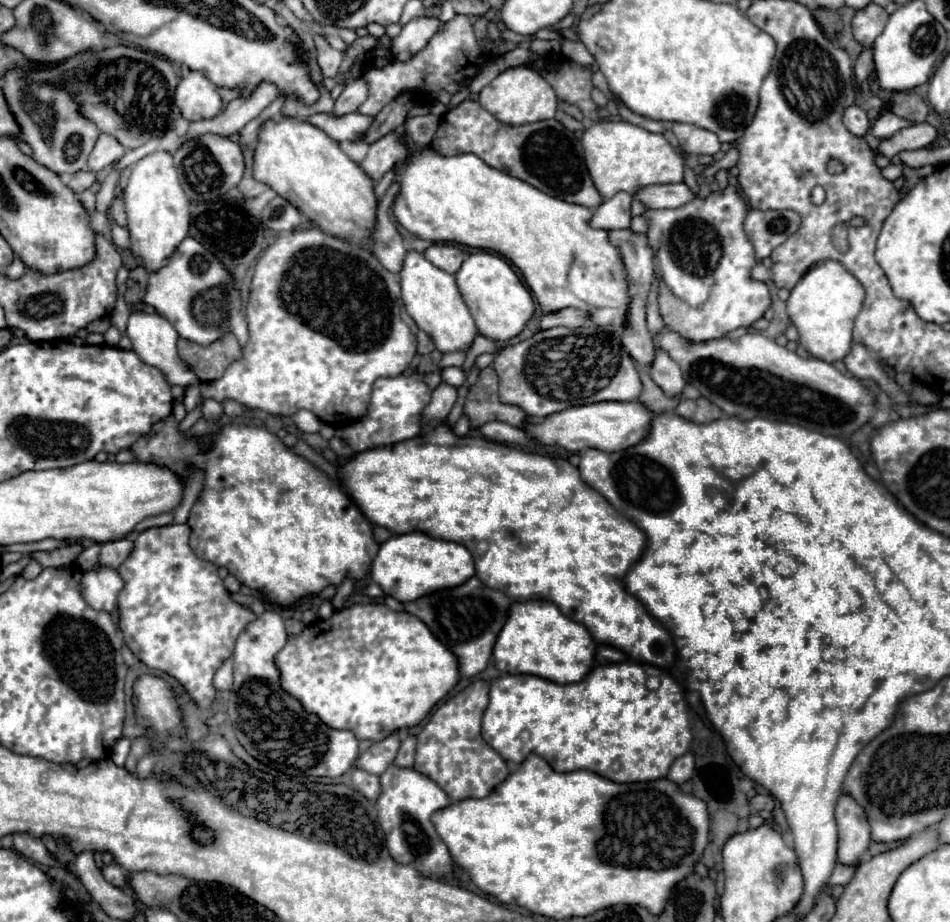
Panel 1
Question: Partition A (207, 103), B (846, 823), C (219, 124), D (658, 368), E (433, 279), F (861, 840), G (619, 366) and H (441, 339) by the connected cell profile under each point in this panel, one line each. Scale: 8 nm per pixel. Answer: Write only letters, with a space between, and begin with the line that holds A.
A
B F
C
D
E H
G

